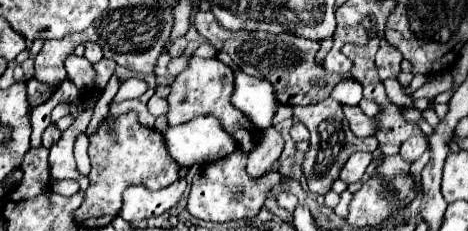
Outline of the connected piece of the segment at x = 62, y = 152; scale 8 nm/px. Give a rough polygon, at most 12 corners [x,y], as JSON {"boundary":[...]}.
{"boundary":[[87,109],[63,131],[50,148],[51,177],[80,182],[85,192],[89,178],[76,169],[73,154],[78,134],[84,132],[94,109]]}

